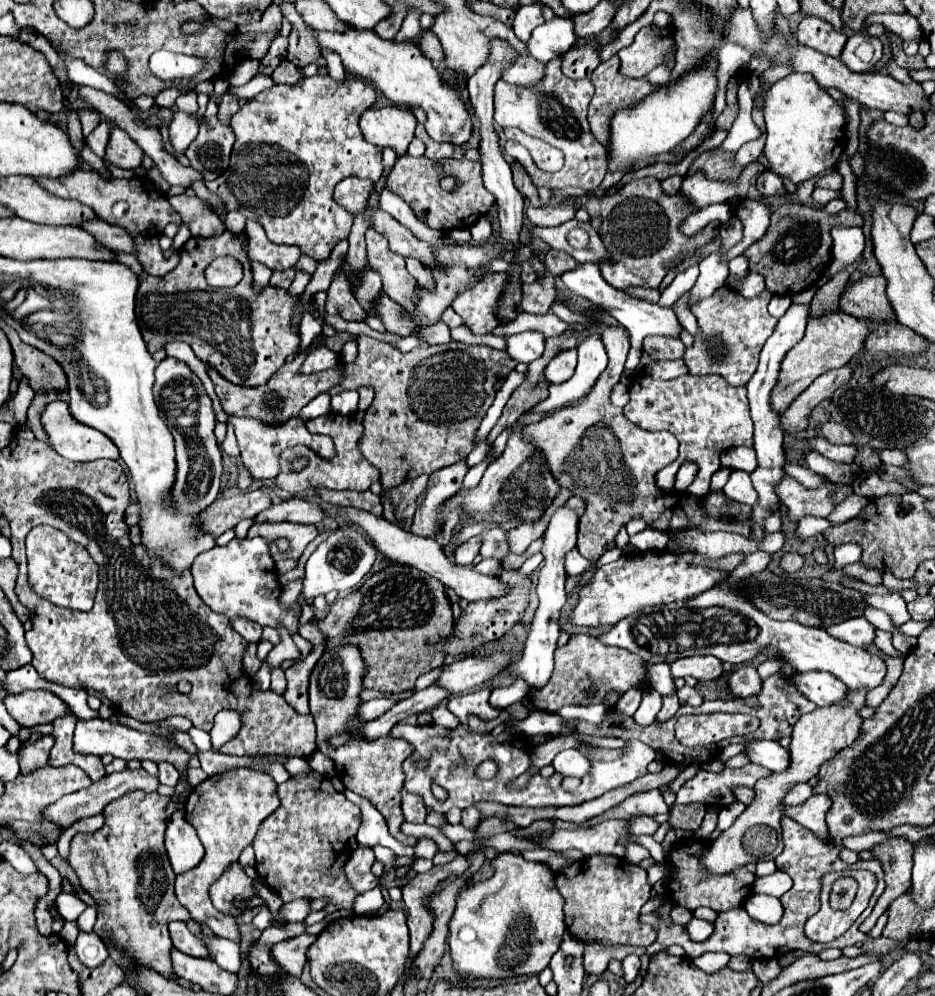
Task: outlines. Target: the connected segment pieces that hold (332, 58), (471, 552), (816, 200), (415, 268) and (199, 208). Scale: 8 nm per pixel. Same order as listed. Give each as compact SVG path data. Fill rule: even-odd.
M325 50L325 60L327 60L327 66L329 66L329 76L335 80L335 82L345 82L345 68L341 64L341 58L335 54L335 52L329 52Z
M477 536L471 538L471 540L467 540L465 544L461 544L461 546L455 550L453 562L459 564L459 566L463 566L463 564L465 564L465 566L471 566L473 560L475 560L475 556L477 556L477 546L479 546Z
M813 190L813 204L817 204L817 206L825 206L829 200L833 200L833 198L841 198L841 192L835 192L835 190Z
M405 258L405 262L407 262L407 270L409 270L421 284L433 284L431 278L429 278L429 274L423 270L423 266L421 266L421 262L419 262L417 258Z
M181 194L167 197L167 199L173 209L185 218L185 224L189 226L193 236L197 236L197 234L221 234L221 230L223 230L221 218L215 212L211 212L203 204L203 200L199 200L197 196Z

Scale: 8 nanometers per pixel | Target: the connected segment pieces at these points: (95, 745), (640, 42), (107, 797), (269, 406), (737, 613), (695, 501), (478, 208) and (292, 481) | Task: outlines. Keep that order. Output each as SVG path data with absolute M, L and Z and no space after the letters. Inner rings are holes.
M91 718L91 720L79 719L73 734L73 750L77 754L113 754L115 758L123 758L123 760L153 760L153 762L171 762L177 770L183 770L187 766L189 754L183 752L181 748L177 748L173 742L159 738L157 734L147 734L130 727L119 724L116 720L103 720L100 718Z
M654 24L644 27L635 35L631 46L617 52L621 58L619 72L627 78L643 78L661 64L661 56L673 50L673 46L675 40L671 30L661 31Z
M139 768L139 770L123 770L123 772L113 772L113 774L105 774L103 778L99 778L97 782L93 782L89 788L83 788L83 790L77 790L77 792L71 792L71 794L67 794L67 796L63 796L61 800L57 800L55 804L51 804L51 806L47 806L45 808L45 812L43 812L43 820L47 820L47 822L53 822L53 824L57 824L57 826L61 826L63 830L65 828L69 828L73 822L77 822L77 820L81 820L81 818L87 818L87 816L95 816L95 814L99 814L111 800L115 800L115 798L119 798L121 794L125 794L125 792L129 792L129 790L137 790L137 788L141 788L141 790L149 790L149 792L153 792L153 790L157 790L159 788L159 778L155 778L155 776L151 776L147 770L143 770L143 768Z
M307 350L299 352L291 362L285 362L285 366L281 366L281 370L277 374L271 376L271 380L265 386L257 386L257 388L249 388L249 386L237 386L229 380L225 380L215 368L207 368L209 378L213 380L215 392L221 400L221 406L227 414L235 414L235 416L247 416L247 418L255 418L261 420L269 426L279 426L283 422L287 422L289 418L299 416L301 408L313 400L317 394L341 384L341 380L345 378L343 374L343 362L337 362L335 368L329 368L325 372L317 372L317 374L309 374L309 376L301 376L299 374L299 366L305 360Z
M763 550L749 552L725 582L713 586L711 590L695 598L661 604L631 614L619 620L615 626L611 626L607 632L599 634L597 640L605 646L619 646L629 652L635 652L637 656L641 656L651 664L657 662L671 664L679 658L711 654L717 656L721 662L739 666L755 660L759 654L763 656L765 648L773 648L779 652L777 658L789 664L797 672L825 670L837 676L841 682L845 682L847 688L859 688L859 686L867 686L867 690L875 688L885 678L887 672L885 660L881 656L875 656L867 650L857 650L855 646L849 646L833 638L823 628L813 628L791 620L785 622L773 620L759 608L755 608L755 604L743 594L745 582L757 572L763 572L769 560L771 554Z
M611 324L611 326L605 326L605 330L603 330L603 342L607 348L609 364L603 370L603 374L599 376L599 380L595 382L587 400L577 408L565 408L565 410L553 414L551 418L545 418L537 424L525 426L525 430L523 430L525 442L535 446L537 452L541 452L545 456L545 462L547 462L555 482L561 488L571 490L573 496L579 496L581 500L585 500L585 514L579 520L579 540L577 540L579 552L591 562L599 560L607 552L607 544L613 542L615 536L619 534L619 530L633 518L641 518L647 522L649 528L669 532L669 534L685 532L685 530L697 530L697 532L723 530L723 532L735 532L735 534L749 538L751 536L751 530L749 530L749 510L751 508L747 504L729 500L725 514L713 518L707 514L707 510L703 506L703 498L687 496L685 492L665 492L657 486L655 476L663 466L667 466L671 460L677 458L679 442L671 432L657 432L657 438L655 438L655 432L641 430L639 426L625 420L621 408L611 406L609 390L619 382L619 378L623 374L623 364L625 364L627 352L629 352L629 334L621 324Z
M405 154L405 156L397 158L397 162L387 178L387 190L401 196L417 216L421 216L421 212L427 212L423 222L429 228L437 228L441 232L447 232L453 228L469 228L483 214L487 214L493 204L493 196L481 186L481 168L479 166L481 166L479 162L471 162L465 158L463 160L455 160L455 158L431 160L427 156L413 158L413 156ZM445 176L455 178L453 192L447 192L441 188L441 180Z
M331 411L328 414L313 418L307 422L309 432L313 434L327 434L333 438L335 442L335 450L337 456L333 460L321 460L313 450L303 445L297 445L295 448L285 450L285 454L281 454L281 474L275 478L279 488L285 488L291 496L299 496L307 490L325 486L331 490L369 490L369 486L373 482L379 480L379 470L373 468L361 454L359 450L359 440L363 438L363 426L353 418L353 416L343 416ZM298 457L307 458L307 466L303 470L293 470L291 468L291 461Z

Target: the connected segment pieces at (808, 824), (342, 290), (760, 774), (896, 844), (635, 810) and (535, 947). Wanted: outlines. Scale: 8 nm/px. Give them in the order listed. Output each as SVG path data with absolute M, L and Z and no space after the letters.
M811 796L809 800L805 800L799 806L781 806L781 814L793 818L795 822L799 822L801 826L825 834L825 814L829 810L829 798L825 796Z
M343 272L333 274L333 282L327 290L325 312L327 314L339 314L345 320L363 320L365 318L365 310L355 300L351 286L347 282L347 276Z
M747 764L743 768L723 768L721 772L699 770L691 780L687 780L679 792L675 804L693 804L703 802L709 806L729 806L737 802L733 788L747 786L753 788L757 780L769 778L772 772L763 766Z
M891 838L885 844L873 850L875 858L883 864L887 888L877 902L881 902L881 910L885 912L887 906L897 898L903 896L905 890L911 886L911 868L913 868L913 846L903 838Z
M649 790L649 792L639 792L629 796L627 800L623 800L619 806L607 810L599 820L591 820L591 826L599 824L601 820L609 820L609 818L627 818L633 814L669 814L669 806L663 800L661 790Z
M501 852L497 858L489 860L493 876L477 882L469 882L457 896L457 908L449 920L449 956L453 970L467 978L517 978L523 974L539 974L549 966L551 956L557 952L561 936L565 932L563 922L563 896L555 886L555 872L543 862L527 862L521 854Z

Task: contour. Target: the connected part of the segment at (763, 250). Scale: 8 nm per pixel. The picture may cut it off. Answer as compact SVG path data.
M783 204L783 206L777 206L771 214L771 224L765 232L763 238L759 238L757 242L753 242L745 252L743 256L749 260L749 270L751 272L757 272L765 278L765 284L767 284L767 290L777 294L777 296L787 296L787 294L797 294L805 288L813 288L813 282L819 282L821 276L825 274L833 254L831 254L831 230L837 228L837 226L861 226L863 220L857 212L851 212L851 210L843 210L839 214L827 214L827 212L821 212L813 206L803 206L803 204Z

